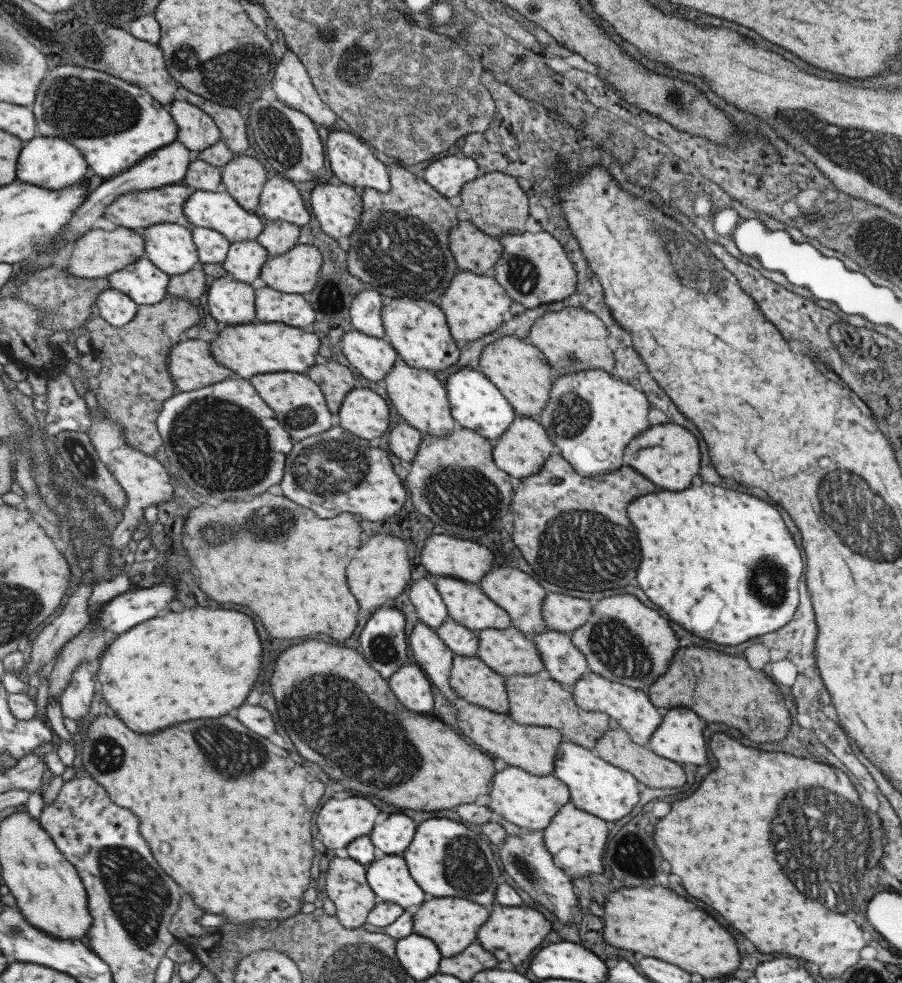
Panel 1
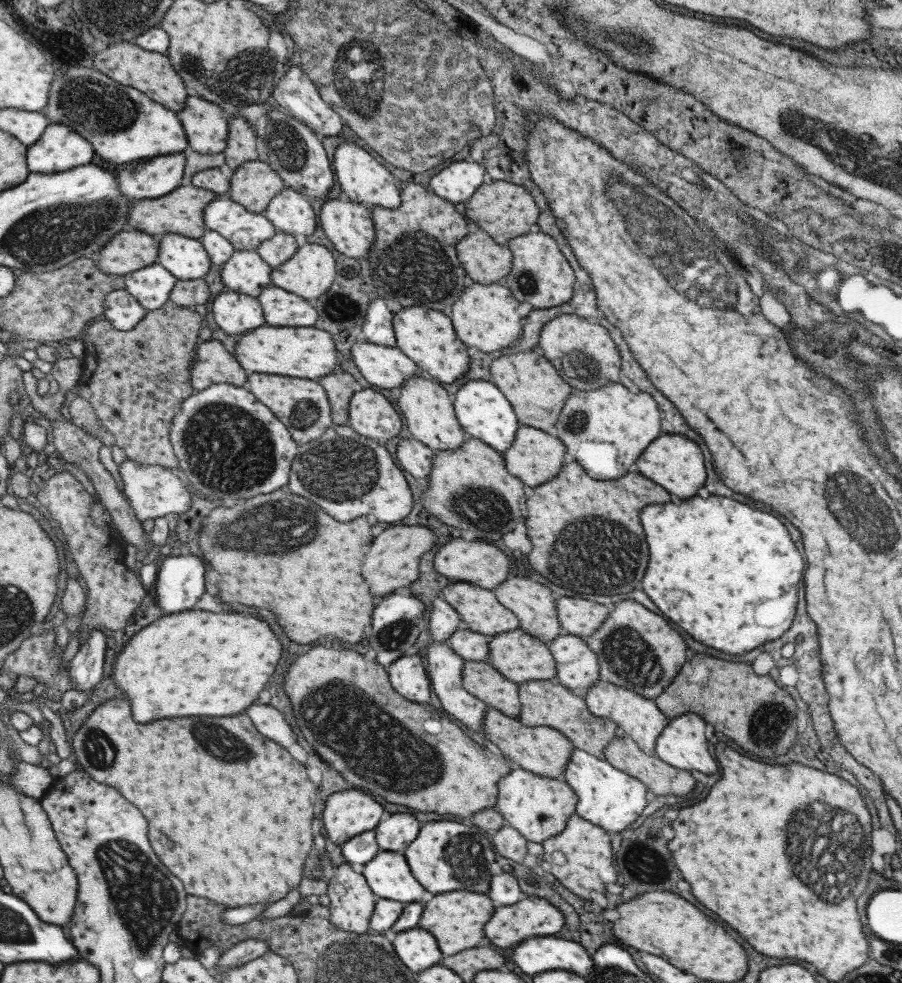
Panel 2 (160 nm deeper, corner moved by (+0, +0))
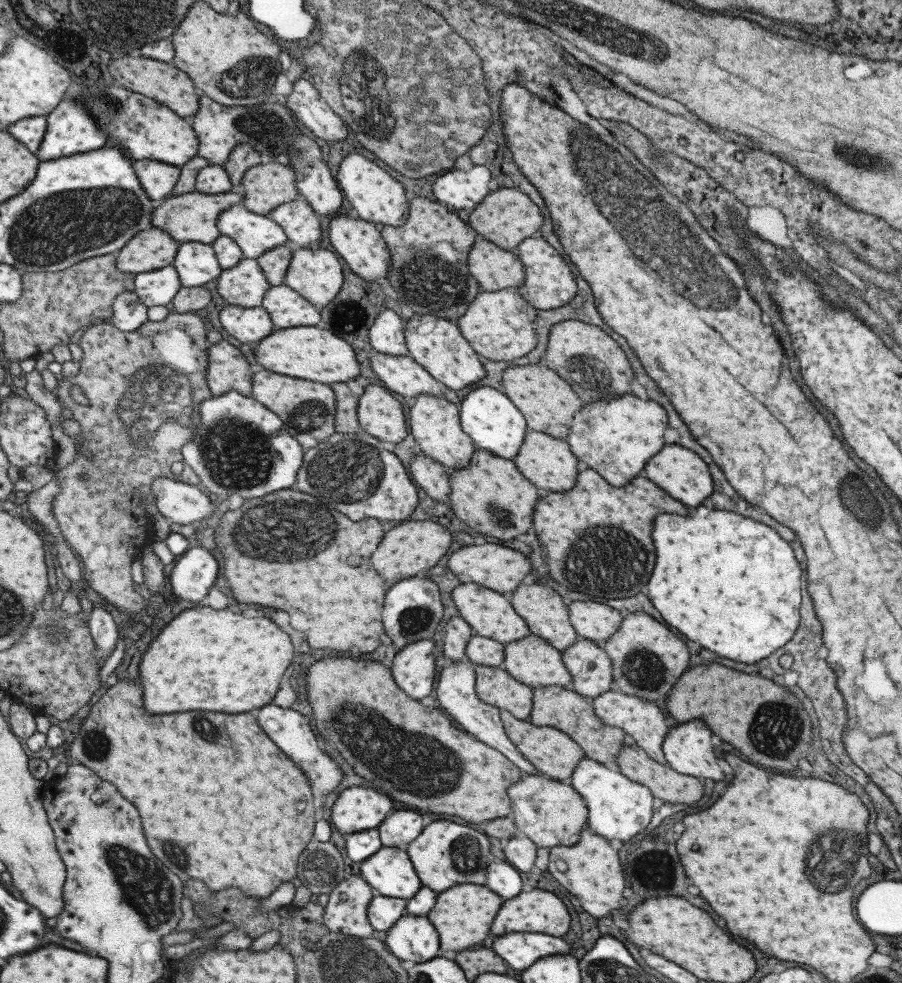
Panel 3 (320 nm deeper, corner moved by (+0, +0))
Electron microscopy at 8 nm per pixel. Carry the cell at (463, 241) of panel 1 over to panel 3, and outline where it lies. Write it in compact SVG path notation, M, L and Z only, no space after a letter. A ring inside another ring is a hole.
M482 239L474 242L467 255L467 270L475 278L480 290L493 292L495 290L519 289L524 283L524 271L515 252L503 250L492 242Z

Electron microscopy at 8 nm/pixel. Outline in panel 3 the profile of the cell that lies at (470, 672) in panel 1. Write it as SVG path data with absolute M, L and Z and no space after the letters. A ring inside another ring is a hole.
M477 665L474 666L474 691L479 700L494 706L500 711L510 712L516 719L527 720L532 709L532 688L511 678L502 668Z

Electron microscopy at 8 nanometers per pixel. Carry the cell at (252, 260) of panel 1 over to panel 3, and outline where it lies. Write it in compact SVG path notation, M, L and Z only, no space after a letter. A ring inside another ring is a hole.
M241 258L231 269L223 269L216 278L216 290L225 304L234 304L241 308L253 308L262 303L265 291L270 287L255 259Z

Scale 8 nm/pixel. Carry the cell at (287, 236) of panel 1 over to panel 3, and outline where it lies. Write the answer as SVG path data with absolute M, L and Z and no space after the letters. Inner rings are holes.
M291 241L264 252L256 259L259 269L264 274L268 284L277 286L282 283L289 265L289 260L295 244Z

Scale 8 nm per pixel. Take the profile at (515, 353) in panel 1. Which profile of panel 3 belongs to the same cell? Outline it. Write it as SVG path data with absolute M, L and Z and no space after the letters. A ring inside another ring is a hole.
M538 363L504 369L500 390L523 415L527 429L548 434L556 439L563 440L567 436L574 414L583 406L583 401L556 372L551 372L551 369L539 366Z

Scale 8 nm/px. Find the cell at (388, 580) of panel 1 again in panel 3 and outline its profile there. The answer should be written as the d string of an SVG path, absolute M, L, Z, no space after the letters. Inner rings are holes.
M421 520L421 522L405 522L395 526L393 530L385 532L381 544L377 546L377 550L371 554L371 566L373 570L389 580L389 582L397 582L401 578L409 578L415 576L421 570L427 570L431 566L435 566L443 554L447 554L451 546L451 534L429 520Z

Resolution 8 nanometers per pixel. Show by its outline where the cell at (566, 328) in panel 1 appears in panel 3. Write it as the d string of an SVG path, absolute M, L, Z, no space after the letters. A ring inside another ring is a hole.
M564 319L550 328L544 353L546 367L561 376L583 403L611 400L631 393L629 382L634 378L633 369L621 347L598 326Z

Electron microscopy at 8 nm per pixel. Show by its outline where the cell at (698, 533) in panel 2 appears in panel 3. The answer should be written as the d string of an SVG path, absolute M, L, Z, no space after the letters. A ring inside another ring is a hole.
M703 503L695 506L693 514L689 512L689 516L675 516L675 514L659 514L653 520L653 530L651 530L651 538L653 538L653 546L655 546L655 568L651 570L651 578L647 582L647 596L651 600L651 604L655 606L655 610L663 616L663 620L673 626L677 632L681 632L687 640L697 642L701 648L707 648L711 652L715 652L717 656L729 658L733 662L743 662L743 664L753 664L767 658L769 654L773 654L773 650L781 648L797 631L799 627L799 592L801 592L801 568L794 557L791 547L786 540L783 540L770 526L763 522L757 522L750 518L745 518L740 514L731 512L730 509L707 509Z

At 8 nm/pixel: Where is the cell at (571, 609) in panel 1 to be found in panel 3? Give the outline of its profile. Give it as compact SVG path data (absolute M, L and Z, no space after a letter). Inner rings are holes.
M571 602L566 608L576 635L599 644L617 631L623 619L617 610L597 602Z

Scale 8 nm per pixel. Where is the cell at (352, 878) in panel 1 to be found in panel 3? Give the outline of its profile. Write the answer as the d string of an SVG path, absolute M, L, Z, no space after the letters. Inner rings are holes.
M349 876L343 879L328 894L328 901L322 914L322 925L332 935L345 934L347 938L351 936L355 939L371 937L373 929L366 917L366 908L371 898L373 898L371 887L361 877Z

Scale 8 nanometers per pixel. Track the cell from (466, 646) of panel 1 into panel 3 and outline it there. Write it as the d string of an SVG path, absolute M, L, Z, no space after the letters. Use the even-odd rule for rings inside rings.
M473 634L465 647L465 660L474 666L482 665L501 668L504 645L500 642Z

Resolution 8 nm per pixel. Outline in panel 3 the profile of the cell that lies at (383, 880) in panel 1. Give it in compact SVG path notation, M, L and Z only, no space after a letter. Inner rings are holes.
M381 847L361 861L361 877L381 896L411 898L421 887L406 851Z

